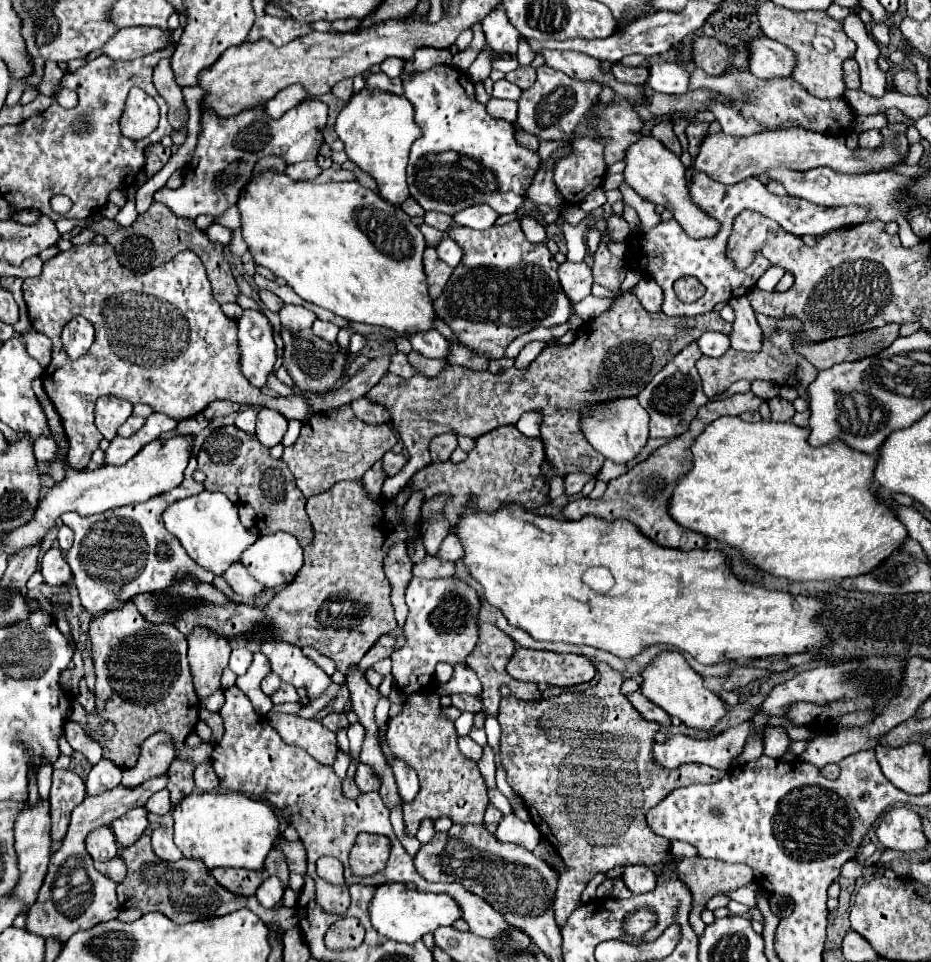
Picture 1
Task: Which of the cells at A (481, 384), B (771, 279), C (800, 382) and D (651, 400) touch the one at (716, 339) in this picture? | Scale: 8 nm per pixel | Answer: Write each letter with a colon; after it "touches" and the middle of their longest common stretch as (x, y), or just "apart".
A: touches (713, 330)
B: apart
C: touches (717, 356)
D: touches (699, 348)

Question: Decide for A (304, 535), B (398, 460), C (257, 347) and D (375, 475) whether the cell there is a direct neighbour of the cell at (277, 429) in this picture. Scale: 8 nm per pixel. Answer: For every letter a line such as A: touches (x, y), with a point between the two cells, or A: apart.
A: touches (260, 442)
B: apart
C: apart
D: apart

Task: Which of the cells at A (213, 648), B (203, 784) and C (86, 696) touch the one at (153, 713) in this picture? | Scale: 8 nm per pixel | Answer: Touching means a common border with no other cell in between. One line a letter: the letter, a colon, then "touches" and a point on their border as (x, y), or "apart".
A: touches (190, 670)
B: touches (202, 762)
C: touches (95, 704)

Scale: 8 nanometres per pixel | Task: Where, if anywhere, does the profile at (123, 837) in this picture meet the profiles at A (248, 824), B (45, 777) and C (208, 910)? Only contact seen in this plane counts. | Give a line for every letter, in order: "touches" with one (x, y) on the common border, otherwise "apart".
A: apart
B: apart
C: touches (132, 843)

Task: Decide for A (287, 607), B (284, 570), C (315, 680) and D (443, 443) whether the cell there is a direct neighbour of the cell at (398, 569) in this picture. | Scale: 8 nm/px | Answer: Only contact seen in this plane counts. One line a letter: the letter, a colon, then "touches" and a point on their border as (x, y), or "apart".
A: touches (389, 584)
B: apart
C: apart
D: apart

